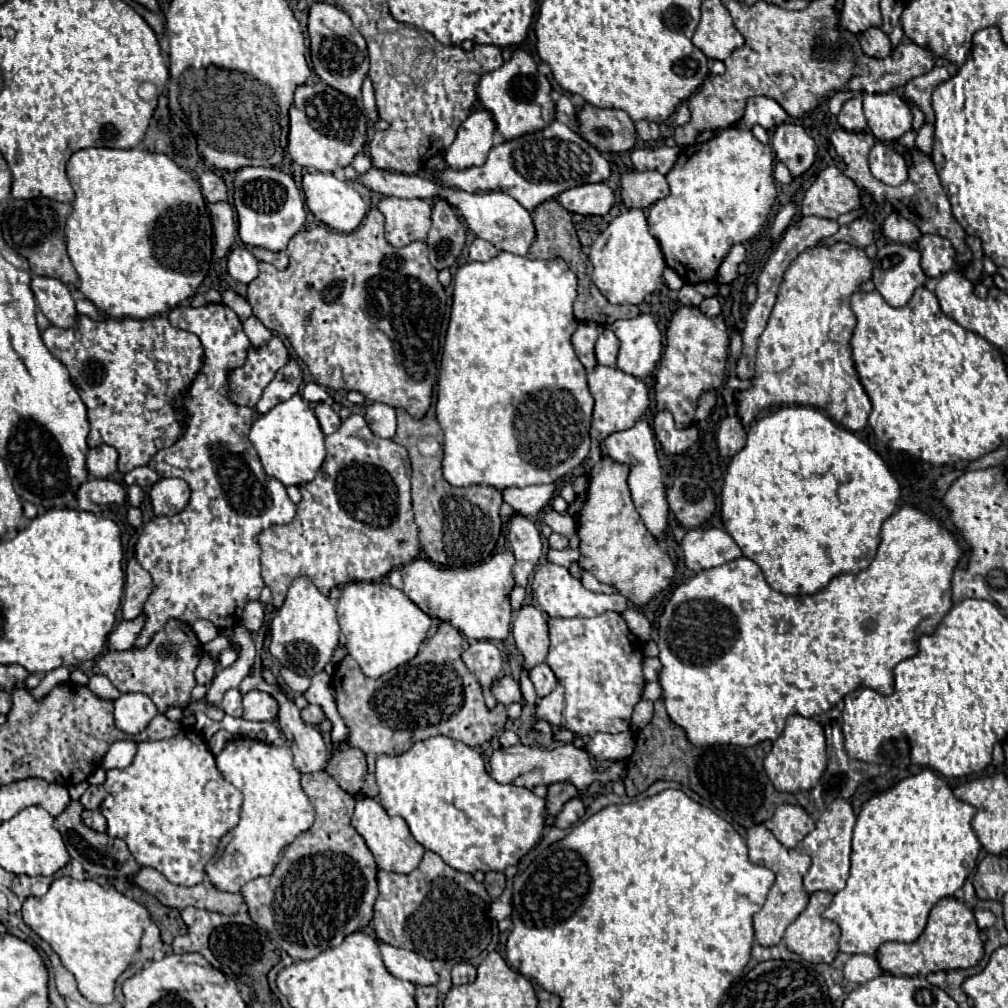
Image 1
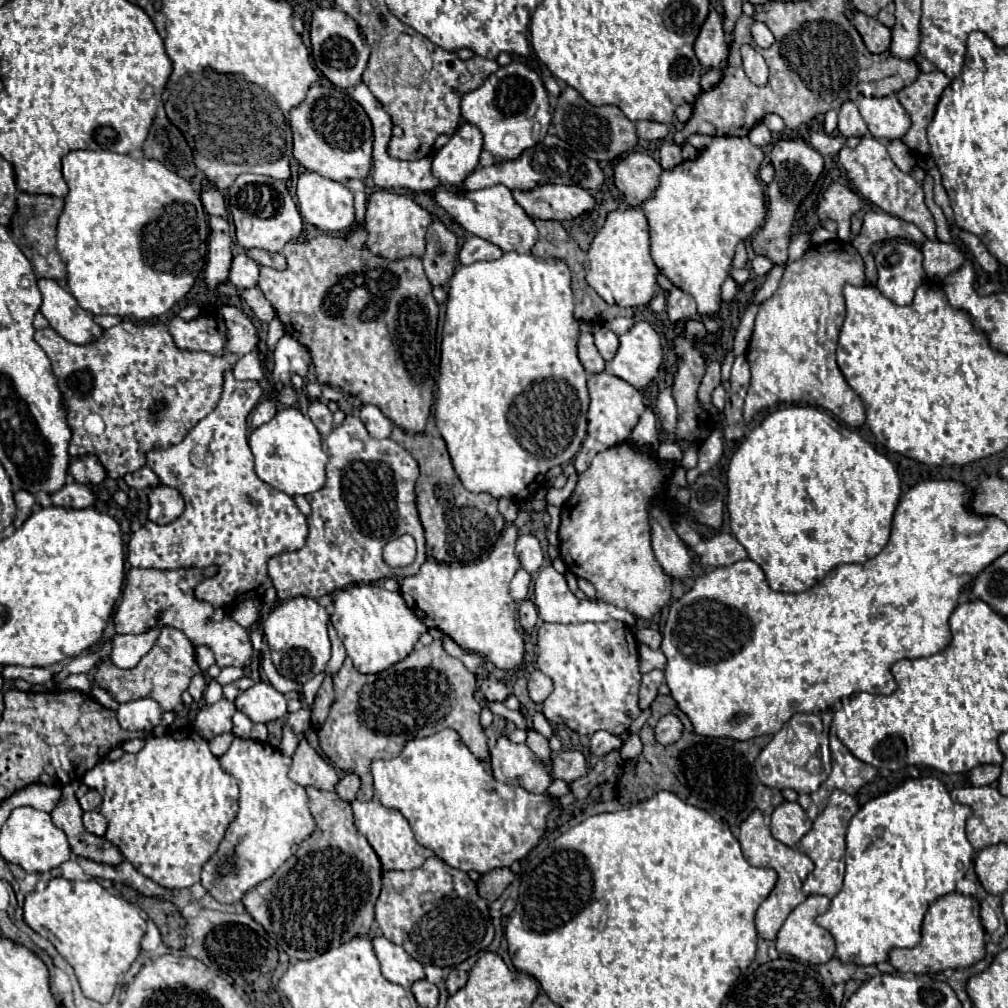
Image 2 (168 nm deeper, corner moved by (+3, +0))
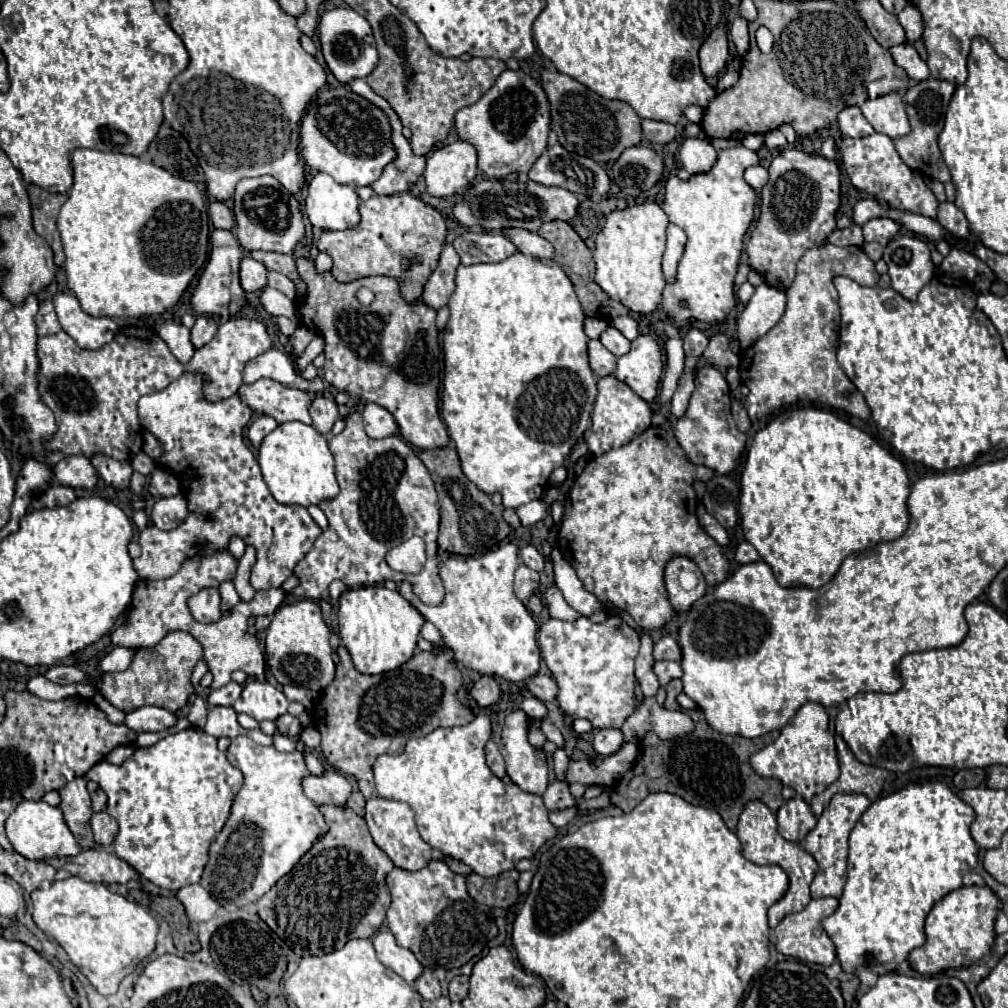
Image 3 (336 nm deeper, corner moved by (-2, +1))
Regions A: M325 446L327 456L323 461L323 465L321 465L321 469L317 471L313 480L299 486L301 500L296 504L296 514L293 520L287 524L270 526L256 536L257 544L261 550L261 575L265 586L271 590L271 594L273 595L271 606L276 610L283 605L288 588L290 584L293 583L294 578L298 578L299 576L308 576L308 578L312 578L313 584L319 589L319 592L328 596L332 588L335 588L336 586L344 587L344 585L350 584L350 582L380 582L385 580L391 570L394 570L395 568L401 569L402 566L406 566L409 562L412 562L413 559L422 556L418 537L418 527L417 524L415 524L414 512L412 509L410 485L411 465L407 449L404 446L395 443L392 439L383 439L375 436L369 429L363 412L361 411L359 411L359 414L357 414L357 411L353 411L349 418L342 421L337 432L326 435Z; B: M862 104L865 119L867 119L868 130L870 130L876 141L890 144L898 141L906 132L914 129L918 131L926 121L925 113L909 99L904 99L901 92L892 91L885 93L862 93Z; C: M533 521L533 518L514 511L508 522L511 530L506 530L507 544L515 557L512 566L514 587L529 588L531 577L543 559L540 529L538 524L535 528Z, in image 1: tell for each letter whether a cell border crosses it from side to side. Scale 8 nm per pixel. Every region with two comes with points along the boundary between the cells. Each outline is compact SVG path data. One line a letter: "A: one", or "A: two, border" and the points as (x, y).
A: one
B: two, border (905, 99), (904, 102), (912, 115), (912, 128)
C: one

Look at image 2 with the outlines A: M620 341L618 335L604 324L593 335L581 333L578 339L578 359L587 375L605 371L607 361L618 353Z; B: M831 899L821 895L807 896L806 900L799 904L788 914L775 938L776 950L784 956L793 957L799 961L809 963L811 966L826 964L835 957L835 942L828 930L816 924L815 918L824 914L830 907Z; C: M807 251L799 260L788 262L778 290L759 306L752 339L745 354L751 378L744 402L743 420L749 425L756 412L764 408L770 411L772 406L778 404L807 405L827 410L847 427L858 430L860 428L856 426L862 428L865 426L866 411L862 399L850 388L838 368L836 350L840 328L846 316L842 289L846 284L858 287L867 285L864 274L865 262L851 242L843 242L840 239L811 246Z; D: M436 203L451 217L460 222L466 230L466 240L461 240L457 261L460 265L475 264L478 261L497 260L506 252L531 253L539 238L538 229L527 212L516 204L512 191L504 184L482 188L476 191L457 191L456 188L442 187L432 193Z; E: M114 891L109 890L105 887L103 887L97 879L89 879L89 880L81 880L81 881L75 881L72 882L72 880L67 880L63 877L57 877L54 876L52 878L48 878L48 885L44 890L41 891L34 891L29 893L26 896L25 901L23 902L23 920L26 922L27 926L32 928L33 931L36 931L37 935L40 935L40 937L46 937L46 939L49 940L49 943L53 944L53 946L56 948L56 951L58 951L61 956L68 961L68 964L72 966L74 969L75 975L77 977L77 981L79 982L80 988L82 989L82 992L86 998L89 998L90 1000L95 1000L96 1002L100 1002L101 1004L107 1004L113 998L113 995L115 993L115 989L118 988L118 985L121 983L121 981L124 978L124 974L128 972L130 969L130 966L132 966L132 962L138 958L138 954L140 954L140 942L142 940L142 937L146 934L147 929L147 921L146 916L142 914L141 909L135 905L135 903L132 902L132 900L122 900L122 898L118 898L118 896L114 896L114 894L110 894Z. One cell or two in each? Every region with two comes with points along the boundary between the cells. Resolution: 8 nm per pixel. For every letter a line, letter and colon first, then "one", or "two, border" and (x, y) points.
A: two, border (593, 335), (595, 347), (606, 361)
B: one
C: one
D: two, border (468, 235), (472, 234), (483, 237), (495, 243), (505, 252)
E: one

